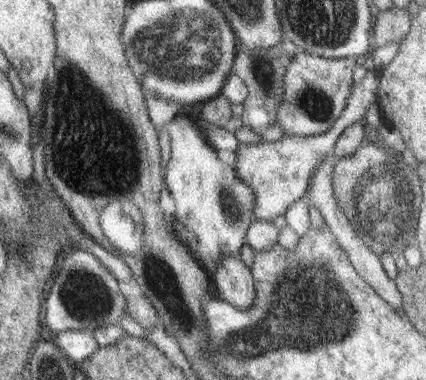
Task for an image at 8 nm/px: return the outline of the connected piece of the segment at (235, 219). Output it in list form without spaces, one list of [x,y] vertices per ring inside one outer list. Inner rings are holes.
[[[179,117],[165,127],[171,136],[171,161],[165,169],[165,188],[175,200],[174,214],[176,221],[183,223],[183,238],[190,253],[200,265],[215,266],[212,277],[220,299],[229,302],[237,314],[242,315],[256,297],[250,268],[239,257],[250,222],[254,220],[254,194],[232,167],[221,163],[196,126],[187,117]]]

